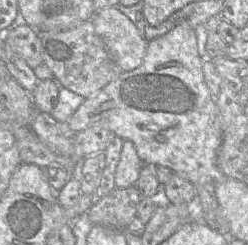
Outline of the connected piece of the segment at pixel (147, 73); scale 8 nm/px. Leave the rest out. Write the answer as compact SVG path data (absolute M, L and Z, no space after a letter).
M175 25L167 34L147 42L143 62L138 68L124 71L96 96L84 99L66 124L75 133L89 126L106 127L123 140L131 141L145 164L168 167L191 184L201 177L211 177L215 182L226 179L216 166L216 154L222 142L220 111L217 97L205 82L202 62L194 29Z

